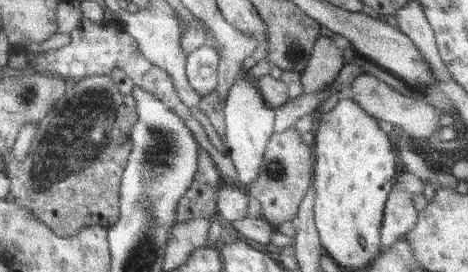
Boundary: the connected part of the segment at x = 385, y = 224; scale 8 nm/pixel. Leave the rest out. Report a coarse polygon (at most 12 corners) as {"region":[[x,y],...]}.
{"region":[[391,191],[380,226],[380,254],[412,230],[411,193]]}

